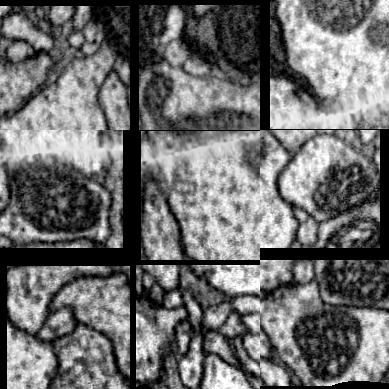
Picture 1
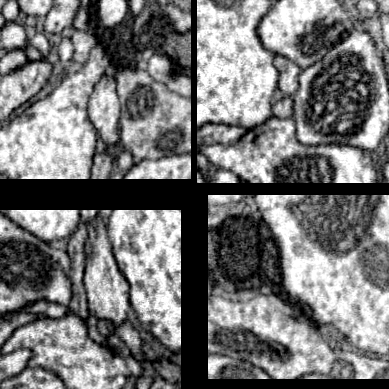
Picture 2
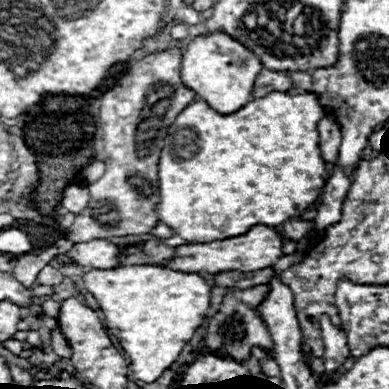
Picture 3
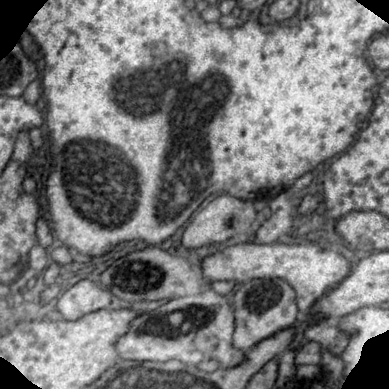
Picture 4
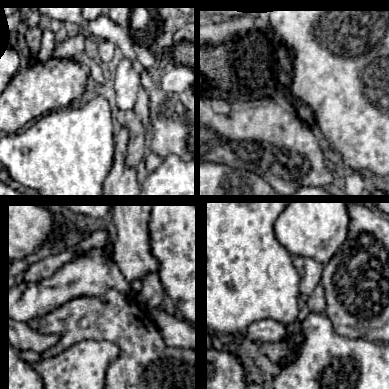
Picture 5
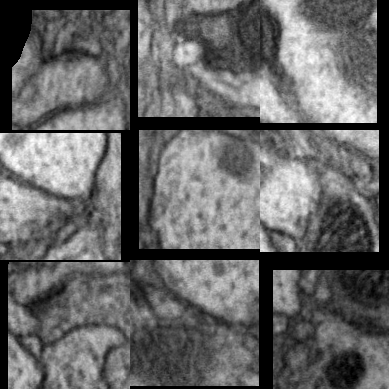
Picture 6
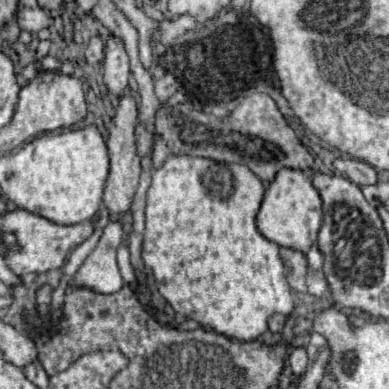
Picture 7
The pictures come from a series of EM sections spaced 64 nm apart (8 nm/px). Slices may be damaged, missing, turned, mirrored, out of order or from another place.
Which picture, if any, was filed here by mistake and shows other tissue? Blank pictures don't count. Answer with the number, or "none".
4

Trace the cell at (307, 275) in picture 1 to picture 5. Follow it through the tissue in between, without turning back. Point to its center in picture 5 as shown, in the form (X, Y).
(317, 303)

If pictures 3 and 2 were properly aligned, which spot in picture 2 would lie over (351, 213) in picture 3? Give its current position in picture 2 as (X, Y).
(139, 377)

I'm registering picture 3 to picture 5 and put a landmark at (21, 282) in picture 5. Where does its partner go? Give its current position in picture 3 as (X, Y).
(276, 367)

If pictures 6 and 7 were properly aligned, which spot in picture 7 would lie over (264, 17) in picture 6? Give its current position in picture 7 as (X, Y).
(258, 35)

